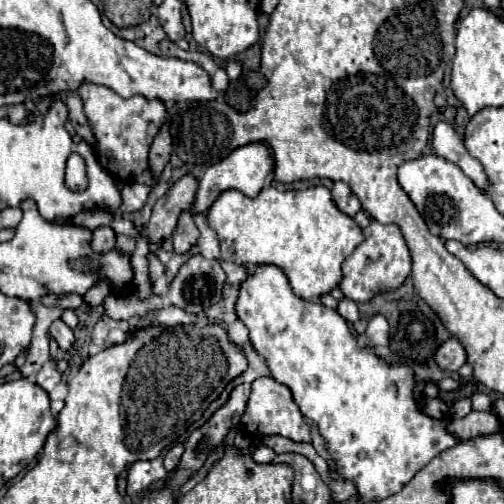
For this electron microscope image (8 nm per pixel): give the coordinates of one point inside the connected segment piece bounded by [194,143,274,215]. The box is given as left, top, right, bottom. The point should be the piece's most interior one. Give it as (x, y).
(246, 169)

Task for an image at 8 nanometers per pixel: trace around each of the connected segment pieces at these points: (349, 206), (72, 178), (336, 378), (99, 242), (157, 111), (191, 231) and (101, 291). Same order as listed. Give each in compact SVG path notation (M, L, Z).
M342 181L334 183L334 187L332 187L332 199L334 199L336 207L338 207L342 213L346 213L348 217L354 217L354 215L360 211L360 201L358 201L358 197L356 197L356 195L348 189L348 185L342 183Z
M72 153L68 157L66 163L66 185L72 191L84 191L88 187L88 179L86 179L86 165L84 159L78 153Z
M258 265L256 271L240 283L236 315L248 327L254 349L268 361L272 377L292 391L302 415L318 425L320 435L328 443L328 451L336 459L338 473L356 483L358 495L364 501L380 501L398 493L426 463L458 441L446 431L444 421L434 421L418 411L412 397L408 397L408 407L402 405L402 399L398 399L400 387L404 395L406 391L410 393L414 383L408 367L386 365L372 349L358 349L348 323L334 309L294 295L284 271L276 265Z
M110 227L94 229L94 233L92 233L92 249L94 249L94 253L104 255L104 253L114 249L114 243L116 243L116 233Z
M84 83L80 89L80 99L84 103L84 113L92 125L96 135L96 157L100 165L112 173L114 179L130 181L136 179L142 171L148 169L148 149L156 133L160 131L162 123L166 121L166 107L162 101L148 101L140 95L122 99L112 89Z
M186 209L180 219L178 219L178 225L172 233L172 241L174 241L174 251L176 253L186 253L190 251L190 247L196 243L198 239L198 229L194 225L194 219L192 219L192 213L190 209Z
M100 279L100 281L84 295L84 301L86 301L88 305L100 305L110 293L112 293L110 281L108 281L108 279Z

